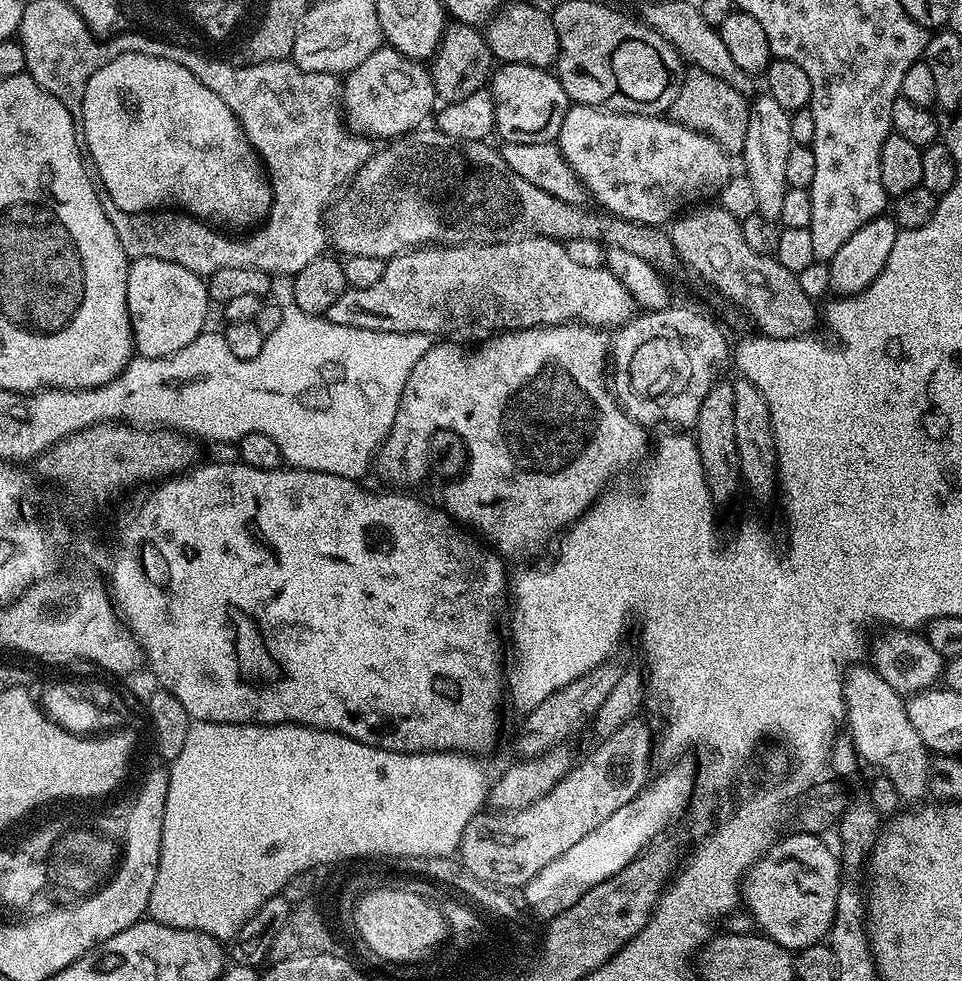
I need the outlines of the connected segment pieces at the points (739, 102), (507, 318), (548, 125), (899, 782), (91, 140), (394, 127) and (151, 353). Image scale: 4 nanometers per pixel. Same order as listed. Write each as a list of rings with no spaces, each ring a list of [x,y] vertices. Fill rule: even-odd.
[[[692,70],[681,79],[678,85],[678,91],[672,96],[672,107],[670,109],[671,119],[677,124],[686,126],[695,132],[705,132],[708,136],[714,138],[714,142],[724,145],[729,153],[743,153],[744,143],[746,142],[746,122],[748,121],[749,101],[738,90],[734,90],[734,86],[726,86],[726,82],[722,82],[722,78],[714,78],[714,74],[706,74],[699,70]]]
[[[527,236],[521,240],[511,240],[501,244],[454,244],[451,246],[425,246],[414,248],[411,252],[401,252],[398,256],[393,256],[387,261],[382,270],[382,278],[374,282],[374,286],[365,288],[345,288],[344,293],[330,306],[326,313],[326,319],[334,322],[338,326],[354,326],[358,330],[382,330],[383,332],[397,332],[406,334],[407,332],[421,332],[433,338],[448,338],[451,332],[464,332],[467,328],[477,328],[483,334],[499,334],[501,332],[517,332],[523,328],[539,328],[545,324],[588,324],[591,328],[601,330],[615,330],[628,323],[637,315],[638,305],[633,300],[630,290],[614,278],[611,267],[582,266],[578,262],[572,261],[567,247],[559,240],[551,240],[545,236]]]
[[[500,64],[490,77],[490,91],[496,119],[495,135],[501,136],[504,144],[551,144],[559,137],[562,118],[566,118],[570,101],[560,80],[549,69],[525,64]]]
[[[857,662],[844,673],[844,707],[846,732],[859,759],[873,764],[877,773],[890,778],[901,801],[923,801],[930,792],[930,753],[910,722],[905,697],[898,695],[875,668]]]
[[[140,51],[122,54],[118,58],[106,62],[106,66],[102,66],[102,70],[98,70],[98,74],[94,74],[94,78],[90,78],[86,82],[86,94],[80,109],[86,130],[87,155],[90,157],[91,163],[92,160],[96,163],[97,173],[95,172],[95,175],[98,180],[98,175],[100,175],[99,183],[102,188],[102,183],[104,183],[103,191],[106,193],[107,199],[114,202],[114,206],[127,212],[179,210],[189,216],[195,216],[198,220],[211,222],[213,225],[223,226],[228,230],[248,227],[251,229],[267,217],[272,205],[272,186],[260,157],[252,148],[252,143],[246,138],[238,118],[234,118],[230,106],[226,106],[226,102],[222,102],[222,98],[218,98],[218,94],[214,94],[214,90],[210,90],[210,86],[202,86],[202,82],[198,82],[198,78],[194,78],[194,74],[190,74],[190,70],[186,70],[186,66],[182,66],[170,58],[158,58],[150,54],[142,54]]]
[[[381,46],[362,62],[353,72],[347,73],[342,80],[342,115],[351,131],[372,138],[399,138],[409,132],[417,131],[425,123],[424,120],[433,115],[438,101],[431,71],[419,60],[409,60],[398,50],[389,46]]]
[[[138,258],[128,266],[126,278],[126,306],[132,323],[132,342],[135,351],[146,358],[162,358],[166,354],[174,354],[182,350],[182,346],[190,346],[198,334],[205,331],[208,320],[208,286],[205,277],[194,274],[194,270],[186,270],[186,266],[178,266],[178,262],[162,262],[162,258]]]

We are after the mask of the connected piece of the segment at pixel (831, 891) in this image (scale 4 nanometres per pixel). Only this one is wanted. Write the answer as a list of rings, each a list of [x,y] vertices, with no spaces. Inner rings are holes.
[[[796,830],[793,836],[777,839],[776,843],[772,845],[771,850],[759,856],[754,861],[752,867],[749,868],[748,873],[744,876],[742,881],[742,904],[746,911],[756,919],[757,929],[768,939],[778,942],[782,947],[789,950],[799,950],[810,946],[811,944],[819,944],[827,937],[830,929],[832,929],[832,919],[834,918],[834,910],[836,909],[836,899],[840,893],[840,886],[842,883],[842,865],[838,859],[837,853],[828,849],[828,844],[815,832],[805,832],[803,830]]]

